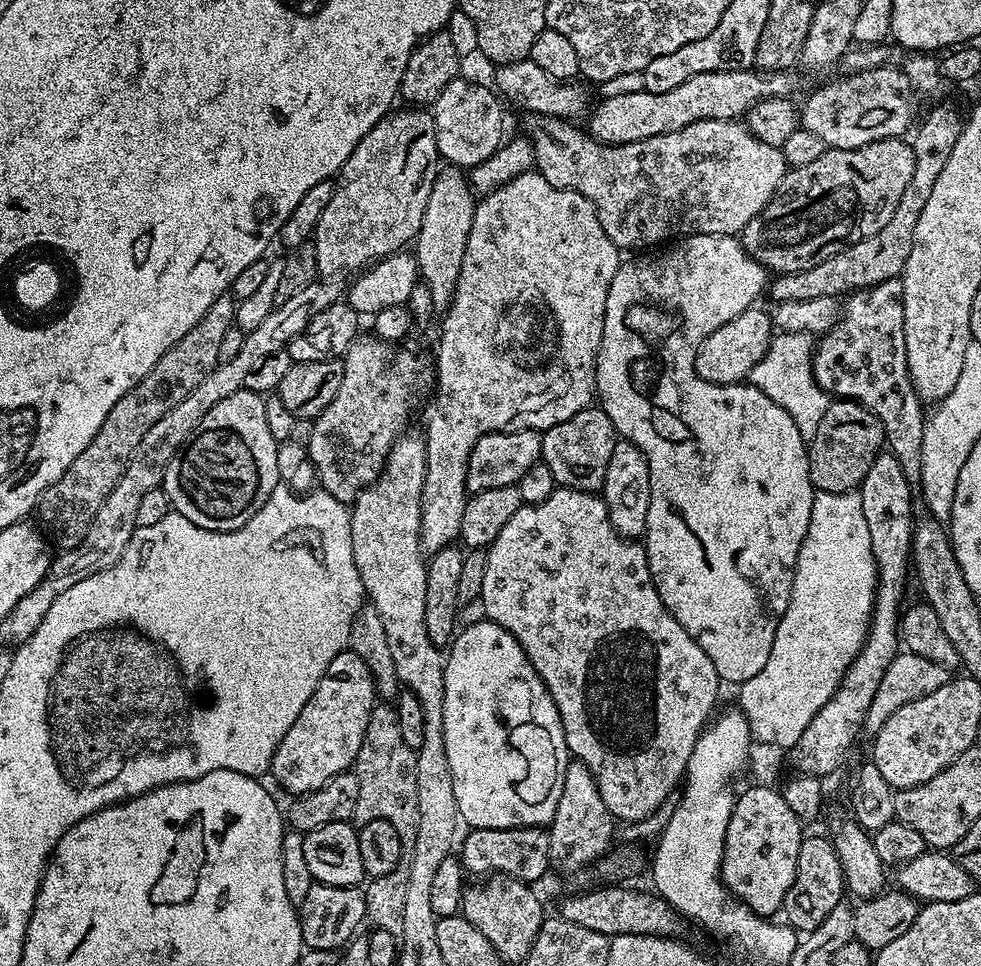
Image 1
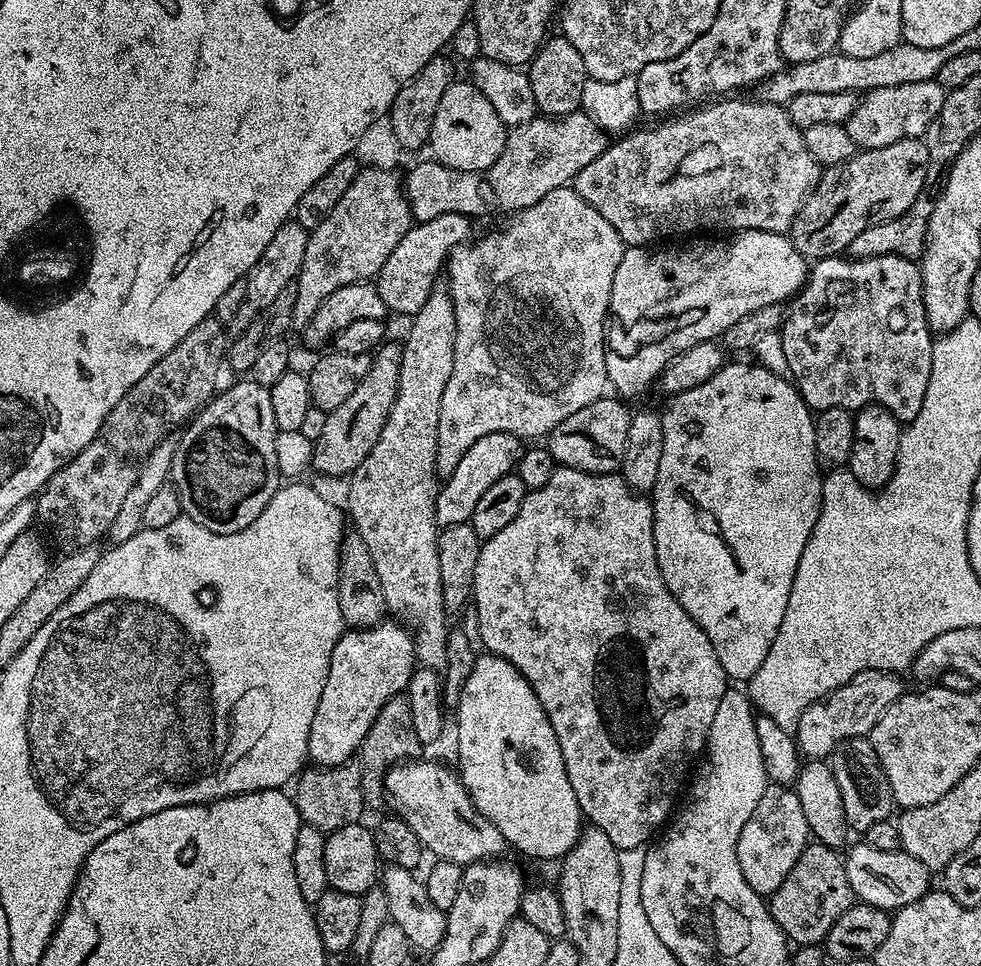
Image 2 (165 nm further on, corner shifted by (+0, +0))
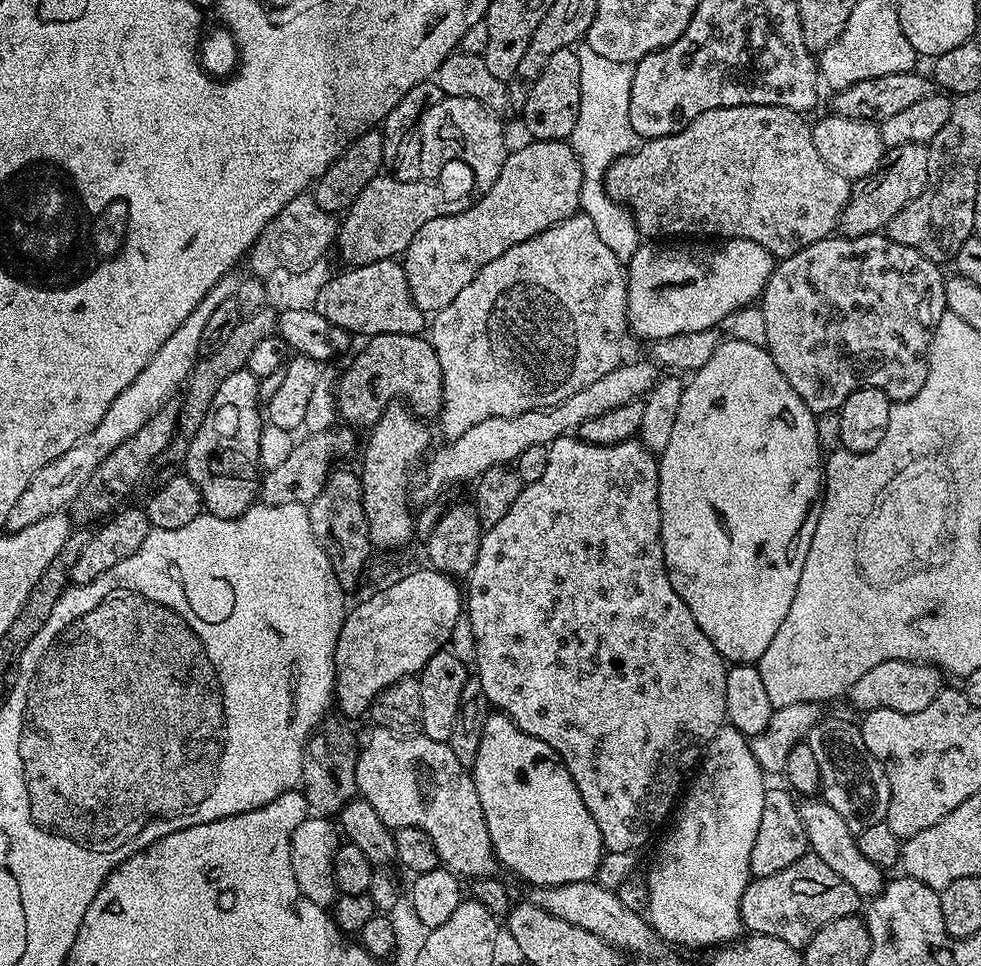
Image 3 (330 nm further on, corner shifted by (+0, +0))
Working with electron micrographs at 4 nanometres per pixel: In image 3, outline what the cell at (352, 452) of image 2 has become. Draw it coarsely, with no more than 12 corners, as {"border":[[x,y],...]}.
{"border":[[351,427],[305,435],[260,477],[265,504],[311,504],[328,464],[356,448]]}

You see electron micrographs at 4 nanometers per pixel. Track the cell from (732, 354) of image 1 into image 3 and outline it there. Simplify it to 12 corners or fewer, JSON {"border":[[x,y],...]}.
{"border":[[648,358],[554,406],[486,418],[427,457],[421,494],[529,446],[553,444],[589,418],[647,396],[658,379]]}

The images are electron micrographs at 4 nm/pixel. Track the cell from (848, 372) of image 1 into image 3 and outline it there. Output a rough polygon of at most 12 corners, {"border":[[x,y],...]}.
{"border":[[887,234],[773,267],[763,347],[813,412],[922,390],[941,265]]}

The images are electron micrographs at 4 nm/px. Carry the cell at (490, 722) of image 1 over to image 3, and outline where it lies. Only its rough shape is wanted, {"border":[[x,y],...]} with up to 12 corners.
{"border":[[492,714],[470,771],[492,849],[528,886],[606,856],[550,745]]}

